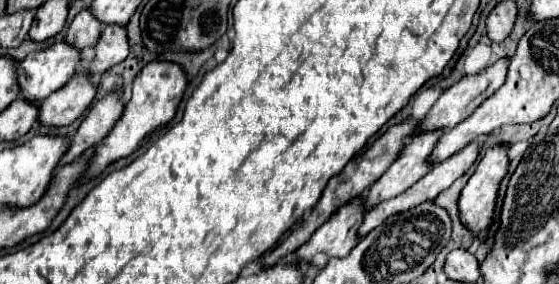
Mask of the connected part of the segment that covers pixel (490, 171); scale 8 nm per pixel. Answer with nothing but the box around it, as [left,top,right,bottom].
[458,145,508,241]

